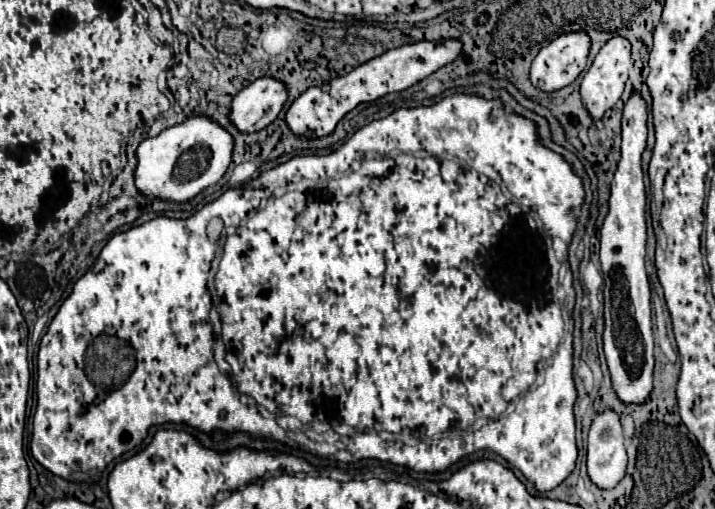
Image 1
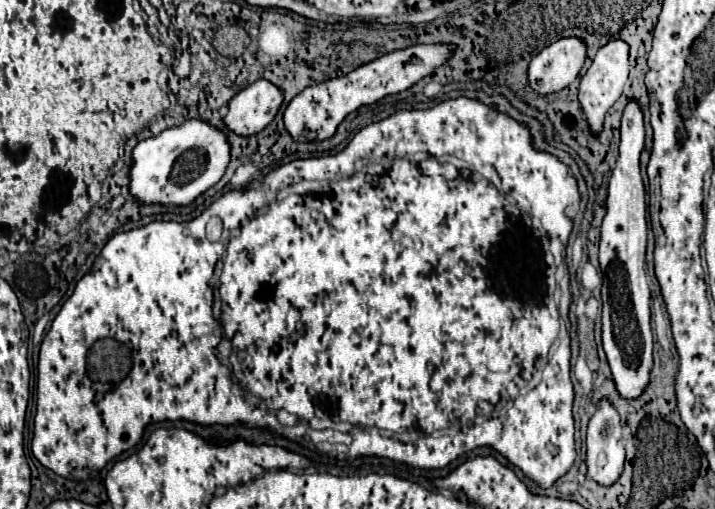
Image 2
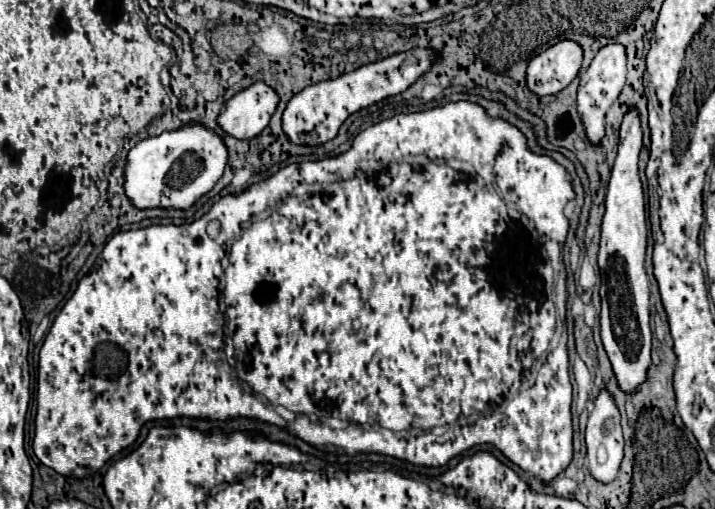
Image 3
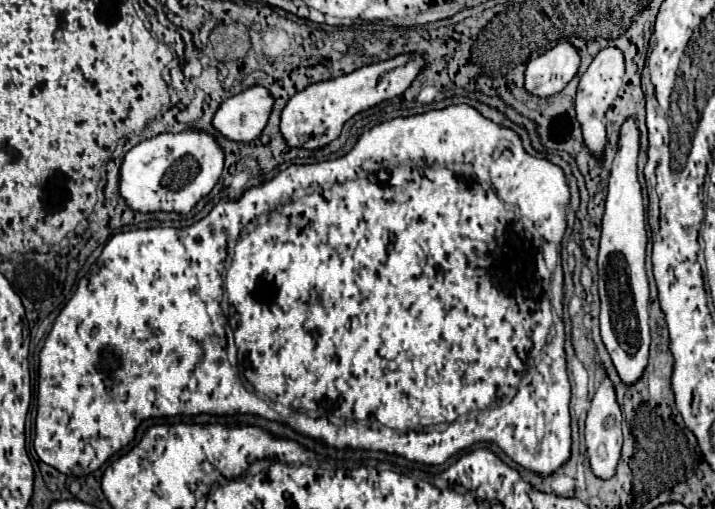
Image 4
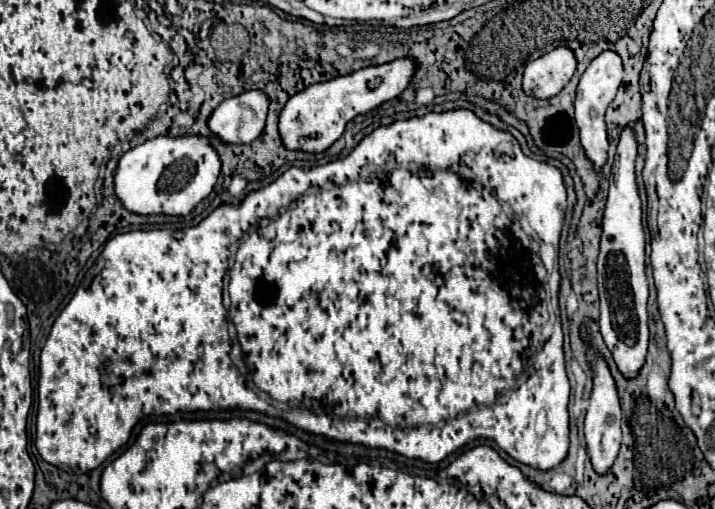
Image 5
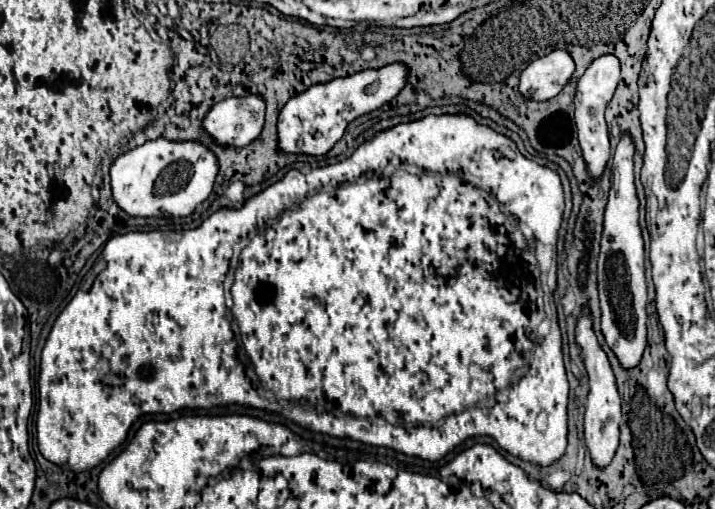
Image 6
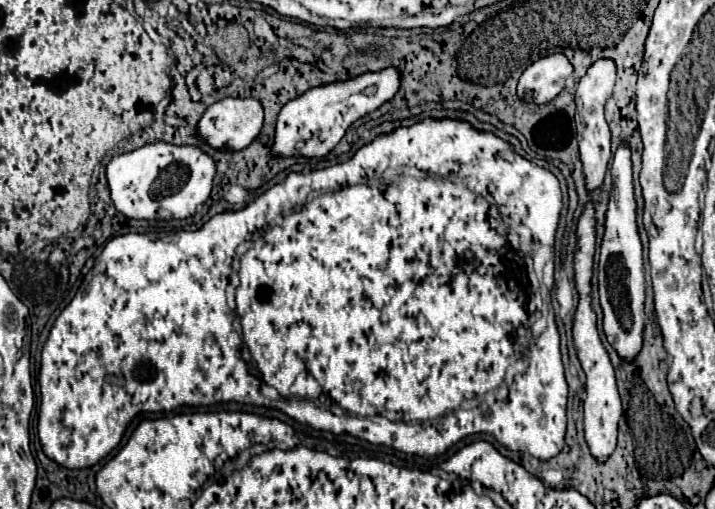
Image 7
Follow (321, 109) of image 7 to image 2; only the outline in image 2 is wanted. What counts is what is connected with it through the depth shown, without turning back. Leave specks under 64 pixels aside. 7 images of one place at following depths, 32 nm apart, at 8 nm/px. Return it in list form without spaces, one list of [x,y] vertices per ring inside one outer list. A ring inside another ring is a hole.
[[[418,44],[418,46],[410,46],[406,50],[390,52],[388,56],[376,58],[374,62],[362,64],[360,68],[352,70],[350,74],[308,86],[288,104],[288,108],[284,112],[284,128],[292,136],[294,142],[328,140],[336,134],[336,128],[350,112],[358,110],[360,106],[374,104],[374,102],[382,100],[384,96],[404,92],[406,88],[416,84],[420,78],[432,74],[434,68],[444,64],[448,60],[446,54],[450,54],[452,50],[454,48],[446,46],[446,44],[436,44],[436,46]]]

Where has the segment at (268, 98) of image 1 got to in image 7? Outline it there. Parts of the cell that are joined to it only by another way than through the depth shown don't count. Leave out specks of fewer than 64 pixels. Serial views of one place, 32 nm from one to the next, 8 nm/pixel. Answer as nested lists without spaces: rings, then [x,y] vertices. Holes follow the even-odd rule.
[[[224,98],[206,108],[196,124],[196,136],[200,136],[214,150],[244,150],[262,130],[264,110],[254,98]]]

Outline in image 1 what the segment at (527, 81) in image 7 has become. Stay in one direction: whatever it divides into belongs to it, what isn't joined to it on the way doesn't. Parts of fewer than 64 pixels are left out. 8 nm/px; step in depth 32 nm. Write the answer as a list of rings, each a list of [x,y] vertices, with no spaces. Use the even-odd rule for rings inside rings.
[[[572,32],[558,36],[552,44],[544,46],[532,60],[530,82],[542,92],[554,92],[572,84],[586,66],[588,36],[584,32]]]

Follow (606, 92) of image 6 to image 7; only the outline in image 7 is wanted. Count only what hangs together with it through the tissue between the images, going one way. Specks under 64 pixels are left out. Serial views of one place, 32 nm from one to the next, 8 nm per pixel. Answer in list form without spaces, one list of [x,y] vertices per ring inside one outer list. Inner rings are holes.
[[[598,60],[588,68],[584,78],[578,82],[576,90],[576,128],[578,128],[578,146],[580,146],[580,162],[586,180],[586,190],[598,190],[604,184],[604,174],[608,170],[608,160],[612,158],[610,152],[610,130],[604,118],[604,102],[610,98],[616,80],[616,66],[612,60]]]

